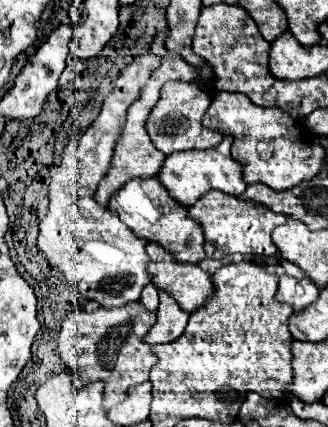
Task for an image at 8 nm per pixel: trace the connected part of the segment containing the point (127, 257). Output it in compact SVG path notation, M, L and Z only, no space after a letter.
M142 53L114 83L112 93L106 97L100 115L84 131L74 151L66 151L60 165L50 169L50 207L40 221L40 235L36 247L44 257L64 273L66 281L86 299L96 301L100 307L120 307L140 299L142 289L150 283L146 273L148 255L146 241L138 239L108 207L94 201L96 187L110 167L114 145L120 135L120 127L126 121L128 107L140 97L142 87L160 67L160 55Z

